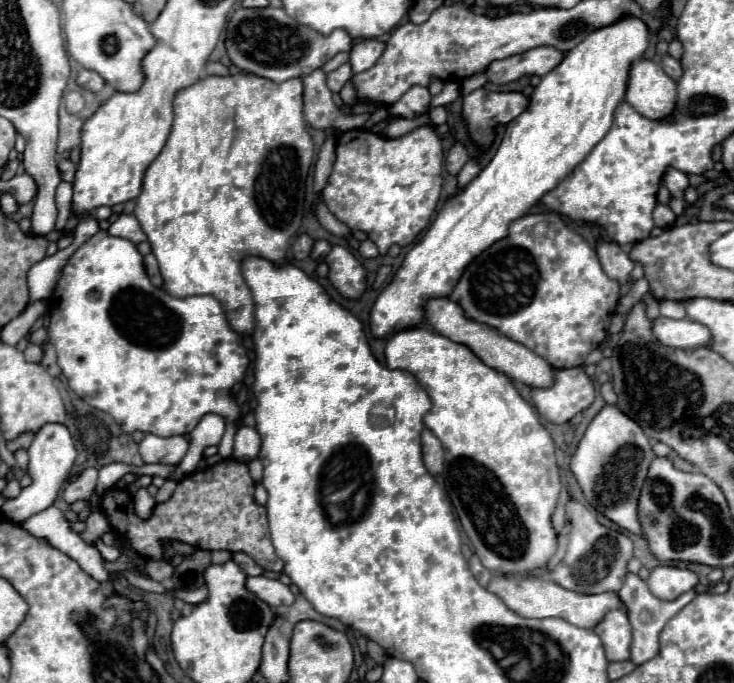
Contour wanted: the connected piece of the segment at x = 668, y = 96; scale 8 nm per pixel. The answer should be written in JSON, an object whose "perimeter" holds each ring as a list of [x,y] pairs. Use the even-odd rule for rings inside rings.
{"perimeter":[[[637,60],[631,66],[625,102],[629,102],[639,114],[643,114],[649,120],[667,120],[675,110],[677,84],[663,72],[661,64],[657,64],[653,60]]]}

